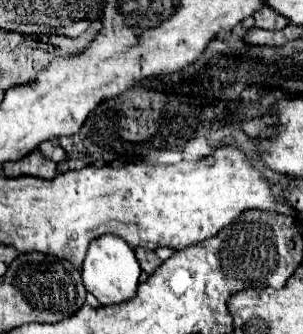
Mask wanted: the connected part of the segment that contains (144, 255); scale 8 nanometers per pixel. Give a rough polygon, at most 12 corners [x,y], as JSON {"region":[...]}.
{"region":[[135,250],[141,270],[153,274],[161,258],[153,250]]}

